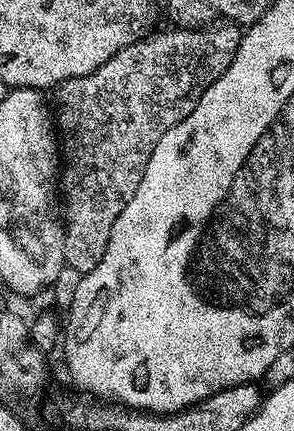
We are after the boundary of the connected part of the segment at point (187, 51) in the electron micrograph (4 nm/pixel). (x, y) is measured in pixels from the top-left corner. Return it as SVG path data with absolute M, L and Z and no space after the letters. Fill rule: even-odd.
M222 22L217 26L200 29L184 29L174 26L169 30L171 32L155 31L142 40L132 42L132 46L124 46L124 50L120 50L112 58L108 58L108 62L104 62L104 66L92 70L92 74L68 78L53 89L52 108L56 113L56 132L60 137L60 200L63 205L66 203L62 229L64 258L66 265L75 267L83 274L96 270L96 266L100 266L100 258L104 258L104 250L108 250L108 234L112 234L112 226L116 222L120 210L124 210L124 206L128 206L132 194L136 194L136 186L140 186L140 178L144 178L144 170L148 166L148 158L152 154L156 142L160 142L160 138L164 138L164 134L168 134L168 130L172 130L172 126L176 126L184 118L188 118L188 114L192 114L196 102L200 102L204 90L208 90L208 86L212 86L212 82L216 82L216 78L220 78L220 74L224 74L224 70L228 70L228 66L232 66L232 58L236 58L236 50L240 46L243 33L243 29L233 22Z

